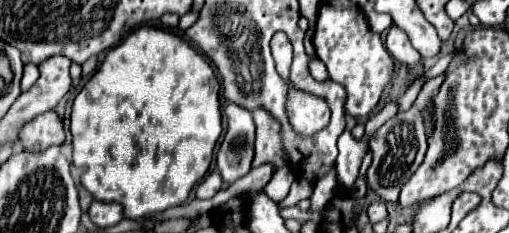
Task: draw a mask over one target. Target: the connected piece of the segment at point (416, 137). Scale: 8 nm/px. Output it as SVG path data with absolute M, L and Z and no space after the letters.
M440 74L438 78L428 80L418 98L414 100L412 108L406 112L398 112L396 116L392 116L388 122L384 122L376 134L370 138L370 150L372 150L372 164L366 172L366 186L376 192L384 202L396 202L398 194L404 186L404 182L414 174L414 170L422 164L422 158L426 154L426 126L424 126L424 112L428 110L428 100L430 96L434 96L434 90L440 88L444 74Z

